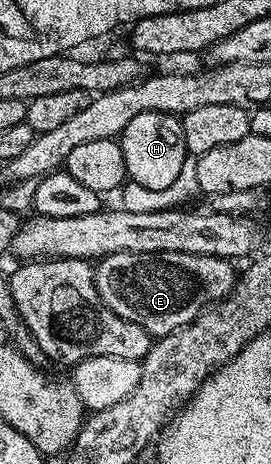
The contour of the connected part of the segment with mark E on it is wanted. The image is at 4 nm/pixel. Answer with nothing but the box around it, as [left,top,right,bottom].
[94,251,239,338]

